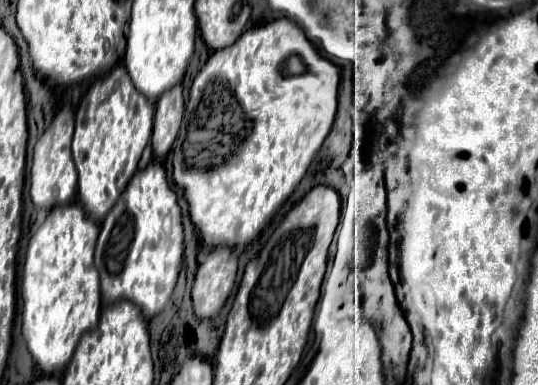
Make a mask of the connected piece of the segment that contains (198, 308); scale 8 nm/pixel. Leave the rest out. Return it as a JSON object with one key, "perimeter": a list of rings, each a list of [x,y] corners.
{"perimeter":[[[212,249],[200,259],[196,281],[192,287],[196,317],[210,319],[220,313],[234,289],[236,273],[238,261],[232,249]]]}

